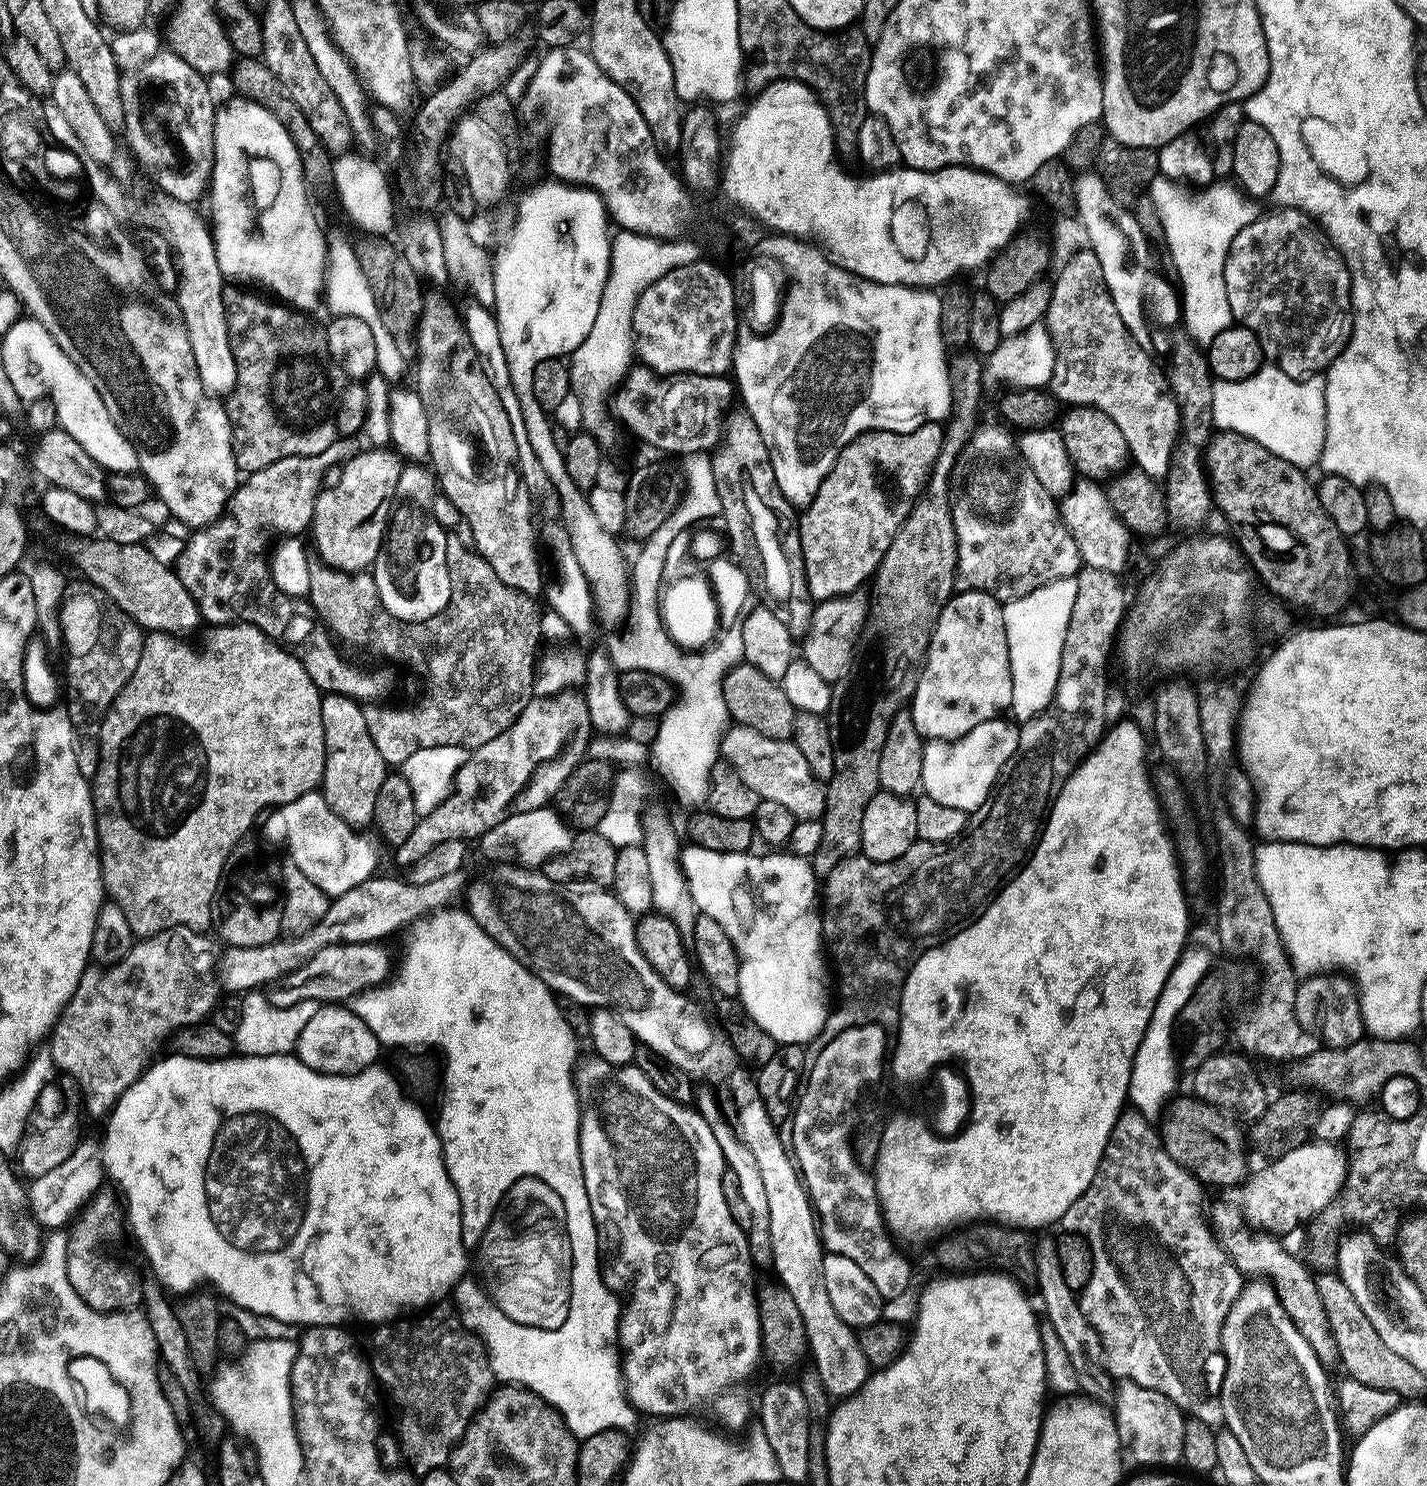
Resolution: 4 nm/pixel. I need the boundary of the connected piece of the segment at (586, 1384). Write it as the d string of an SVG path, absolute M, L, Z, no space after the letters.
M574 1218L574 1224L578 1232L572 1240L574 1260L582 1262L584 1276L580 1276L580 1268L574 1270L572 1324L564 1324L564 1332L532 1332L511 1319L492 1320L490 1311L485 1311L474 1328L488 1345L497 1381L529 1388L560 1413L573 1436L583 1438L607 1428L629 1430L635 1426L638 1412L628 1399L618 1343L622 1300L604 1285L598 1249L586 1244L588 1224L580 1218Z

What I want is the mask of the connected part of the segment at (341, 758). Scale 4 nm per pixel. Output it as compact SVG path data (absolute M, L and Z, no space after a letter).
M328 694L321 699L322 730L326 738L326 762L322 795L324 801L347 824L366 826L372 824L374 801L378 799L378 789L385 776L389 775L389 765L384 763L374 738L370 738L368 716L361 705L350 697Z

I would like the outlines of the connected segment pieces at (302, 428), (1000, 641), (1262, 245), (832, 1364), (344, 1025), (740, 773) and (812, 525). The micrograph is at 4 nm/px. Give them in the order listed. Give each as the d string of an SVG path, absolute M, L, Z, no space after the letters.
M229 287L224 294L228 310L228 337L236 363L236 385L227 399L228 421L232 423L232 452L241 473L257 472L278 458L313 456L332 448L338 440L334 419L334 392L328 389L328 334L305 314L284 302L271 304L248 292Z
M960 590L942 610L926 644L923 657L924 669L918 672L920 681L910 701L914 726L918 726L921 737L932 740L955 742L974 726L987 720L995 720L1003 710L1012 706L1012 675L1008 657L1008 639L1004 625L1004 610L1001 601L995 600L988 592Z
M1283 206L1275 209L1277 212L1268 212L1265 216L1257 215L1234 238L1234 242L1228 251L1226 266L1224 267L1224 281L1226 282L1226 298L1230 302L1232 319L1237 325L1250 329L1258 338L1258 342L1264 351L1264 359L1271 367L1282 370L1295 380L1303 380L1309 376L1323 373L1342 354L1342 350L1348 345L1348 338L1352 334L1352 276L1344 261L1344 256L1336 247L1334 241L1329 238L1327 232L1319 223L1301 208L1286 208Z
M800 1228L800 1232L796 1232L796 1240L788 1240L788 1252L780 1256L780 1264L773 1267L773 1271L779 1276L779 1283L794 1298L795 1305L802 1314L810 1358L814 1360L816 1374L823 1388L836 1397L836 1400L844 1400L857 1392L868 1380L870 1365L852 1326L842 1323L827 1297L817 1292L817 1272L823 1256L818 1228Z
M348 1006L317 1007L314 1018L306 1022L298 1038L294 1052L300 1061L310 1070L324 1072L327 1076L353 1076L364 1068L373 1067L382 1051L382 1045L376 1035L356 1016Z
M732 726L719 737L718 752L729 769L736 775L743 784L758 794L761 800L776 802L778 806L784 807L790 814L799 820L814 820L823 817L824 814L824 793L819 781L816 781L812 771L806 766L806 758L802 758L802 752L791 740L775 740L766 738L749 728Z
M943 423L920 424L913 432L865 434L841 452L830 474L816 488L816 497L799 513L800 545L804 559L804 582L813 601L835 601L857 591L875 577L886 550L902 522L910 514L917 496L924 491L944 441Z

